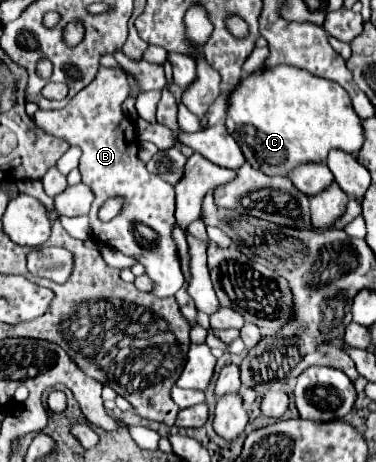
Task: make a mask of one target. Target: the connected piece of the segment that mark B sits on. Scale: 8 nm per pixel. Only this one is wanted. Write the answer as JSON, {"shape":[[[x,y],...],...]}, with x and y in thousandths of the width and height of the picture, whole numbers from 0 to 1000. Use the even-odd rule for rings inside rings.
{"shape":[[[269,147],[253,173],[226,186],[173,234],[104,238],[88,260],[120,286],[173,299],[189,316],[210,316],[221,325],[210,368],[221,398],[231,398],[253,420],[237,459],[247,515],[380,571],[386,593],[407,610],[402,636],[418,645],[444,645],[460,641],[487,615],[487,593],[465,554],[465,528],[455,528],[455,485],[465,485],[465,411],[449,394],[396,377],[364,338],[370,316],[359,273],[354,264],[332,264],[322,242],[322,225],[338,203],[343,182],[332,156],[322,147]],[[295,424],[332,424],[338,446],[295,481],[269,481],[258,459]]]}

